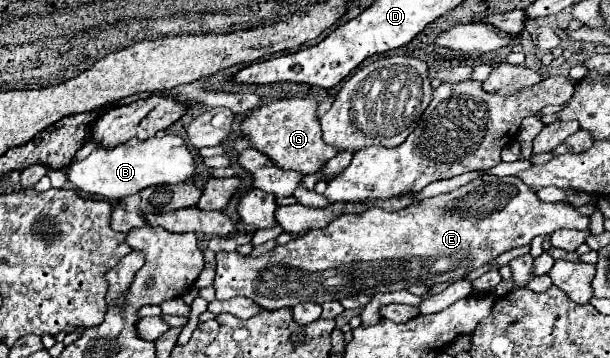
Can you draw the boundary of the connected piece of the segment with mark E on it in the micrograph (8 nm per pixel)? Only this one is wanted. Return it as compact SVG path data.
M484 175L484 179L476 179L456 191L424 199L422 203L414 203L396 213L370 209L362 215L344 215L332 221L326 229L316 229L306 233L304 237L288 241L286 245L276 245L272 251L260 257L244 257L238 255L236 251L218 253L216 255L218 271L214 279L214 289L216 299L232 299L242 295L256 301L264 309L274 311L282 307L294 307L298 303L322 305L326 301L340 301L348 295L360 295L360 293L376 295L386 291L400 291L420 281L422 285L430 287L450 279L460 279L466 273L478 269L486 261L492 261L510 249L530 245L532 239L538 235L552 235L554 231L560 229L587 230L588 225L590 217L582 215L574 205L540 201L536 193L528 189L528 185L518 177Z

